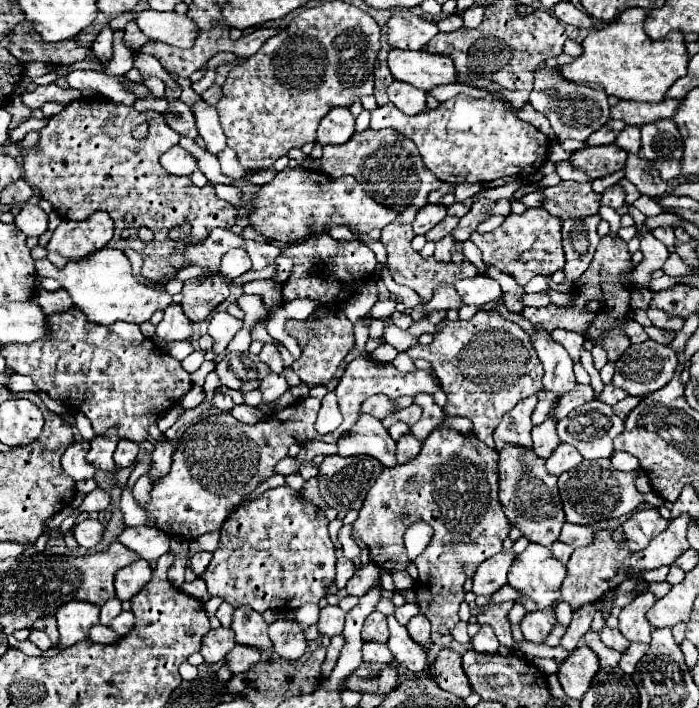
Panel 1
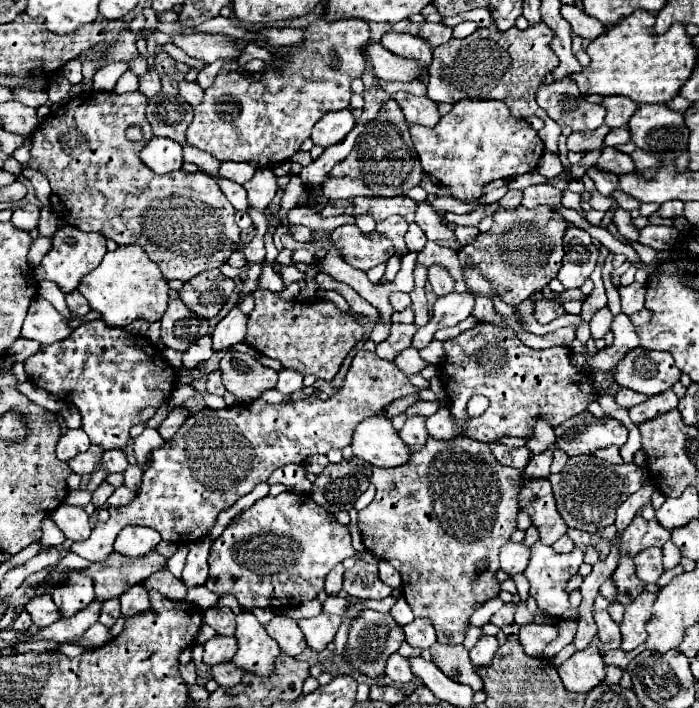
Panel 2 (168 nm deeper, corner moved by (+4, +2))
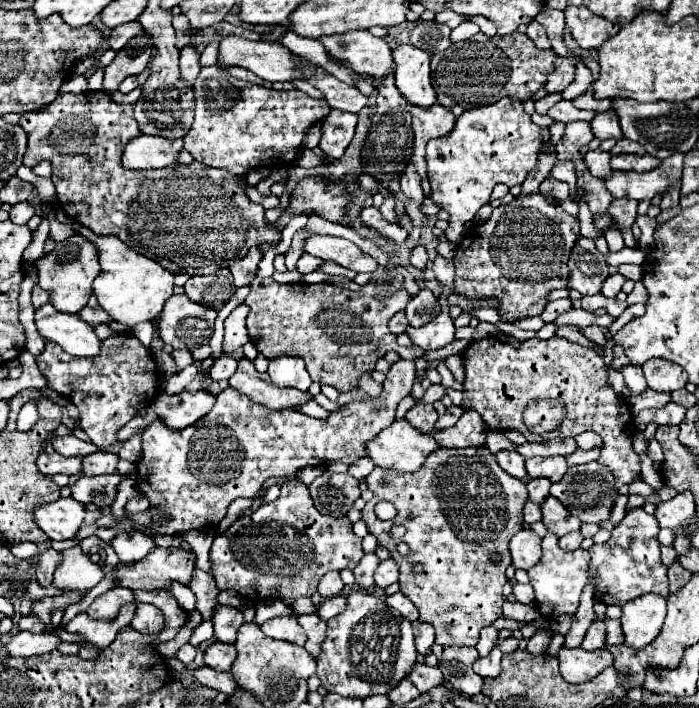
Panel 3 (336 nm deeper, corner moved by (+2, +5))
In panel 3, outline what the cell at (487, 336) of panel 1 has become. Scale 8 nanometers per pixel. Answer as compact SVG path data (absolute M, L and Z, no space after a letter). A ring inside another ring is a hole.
M488 336L472 342L462 356L466 368L464 408L476 410L492 430L520 430L528 442L538 442L538 436L526 430L522 412L534 398L560 398L566 404L568 414L560 430L546 434L548 440L578 436L592 430L604 440L598 464L606 466L620 484L630 484L640 476L640 458L632 450L632 440L626 438L626 430L630 430L632 422L628 402L626 398L618 396L608 382L610 368L620 370L630 364L622 346L614 346L614 360L610 366L604 364L602 350L586 348L558 336L552 336L550 340L526 340L518 350Z

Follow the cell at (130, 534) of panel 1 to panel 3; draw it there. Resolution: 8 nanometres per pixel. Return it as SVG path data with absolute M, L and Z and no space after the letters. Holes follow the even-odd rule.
M124 532L112 538L110 546L118 554L120 562L136 562L142 560L150 550L156 548L154 538L142 534L142 532Z

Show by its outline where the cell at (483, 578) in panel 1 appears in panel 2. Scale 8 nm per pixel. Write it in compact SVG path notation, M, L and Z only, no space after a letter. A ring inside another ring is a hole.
M508 541L500 549L500 569L510 577L520 575L526 569L528 559L530 559L530 547L524 547L522 543Z

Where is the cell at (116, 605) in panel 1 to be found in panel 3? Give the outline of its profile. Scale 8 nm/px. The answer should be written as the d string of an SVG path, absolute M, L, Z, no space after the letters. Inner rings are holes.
M130 602L130 604L122 606L116 620L90 620L90 616L86 612L80 612L64 628L70 634L84 636L84 640L88 644L104 650L106 646L110 646L110 642L114 642L118 630L130 624L130 620L134 616L134 610L136 610L136 602Z

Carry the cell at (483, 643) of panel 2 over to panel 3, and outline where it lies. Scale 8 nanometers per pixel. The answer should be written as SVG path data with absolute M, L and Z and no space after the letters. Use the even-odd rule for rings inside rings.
M494 648L486 658L478 658L474 662L474 672L480 674L482 678L496 678L500 674L500 658L502 658L502 652L500 648Z

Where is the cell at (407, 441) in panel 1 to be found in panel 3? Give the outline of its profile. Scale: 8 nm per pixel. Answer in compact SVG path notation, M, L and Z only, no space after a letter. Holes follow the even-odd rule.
M420 402L420 404L416 404L414 408L408 410L406 420L408 420L414 428L418 428L420 432L432 434L432 432L434 432L434 424L436 424L436 420L438 420L438 414L436 414L436 408L434 408L432 404Z

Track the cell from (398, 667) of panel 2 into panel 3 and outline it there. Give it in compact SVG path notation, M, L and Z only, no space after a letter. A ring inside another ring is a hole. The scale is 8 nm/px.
M416 664L412 674L408 676L408 680L412 680L412 684L422 692L430 692L432 688L436 686L442 686L446 682L446 678L442 676L442 672L438 668L432 668L432 666L426 666L426 664Z

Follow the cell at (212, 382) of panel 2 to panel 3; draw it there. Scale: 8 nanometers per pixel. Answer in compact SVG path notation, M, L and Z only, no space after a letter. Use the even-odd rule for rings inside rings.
M218 354L214 356L214 364L210 368L210 376L218 382L218 380L228 380L234 372L236 372L238 360L232 354Z

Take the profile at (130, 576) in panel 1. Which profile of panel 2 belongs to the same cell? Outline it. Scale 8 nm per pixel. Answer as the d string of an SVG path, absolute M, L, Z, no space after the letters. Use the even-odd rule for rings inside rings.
M132 585L132 589L126 589L120 597L120 605L122 605L122 613L126 617L132 617L140 611L146 611L150 607L148 601L148 591L144 589L144 585Z

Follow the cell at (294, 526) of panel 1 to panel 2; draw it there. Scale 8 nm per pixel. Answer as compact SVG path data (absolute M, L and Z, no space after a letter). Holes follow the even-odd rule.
M284 491L276 497L266 495L258 499L252 507L236 515L230 525L226 525L224 533L210 547L210 577L206 581L206 587L216 595L232 593L238 599L240 607L248 611L256 607L294 607L302 605L308 599L314 599L324 589L324 577L328 575L328 571L336 563L354 555L356 551L352 547L348 527L340 525L336 519L330 519L328 513L312 501L310 493Z

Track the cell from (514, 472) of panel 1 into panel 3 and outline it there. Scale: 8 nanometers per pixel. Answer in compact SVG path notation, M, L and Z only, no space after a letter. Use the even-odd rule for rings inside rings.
M548 496L546 502L542 504L542 522L548 528L548 532L556 534L556 536L566 536L568 532L576 532L580 530L582 522L578 522L578 518L574 518L556 498Z

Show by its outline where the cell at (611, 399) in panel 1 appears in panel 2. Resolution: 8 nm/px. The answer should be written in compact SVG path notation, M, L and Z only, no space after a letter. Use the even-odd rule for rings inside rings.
M620 387L618 389L618 393L614 395L614 399L616 399L616 403L620 405L620 407L634 407L634 405L638 405L638 403L642 403L646 397L644 395L640 395L640 393L636 393L636 391L632 391L632 389L624 389L624 387Z

